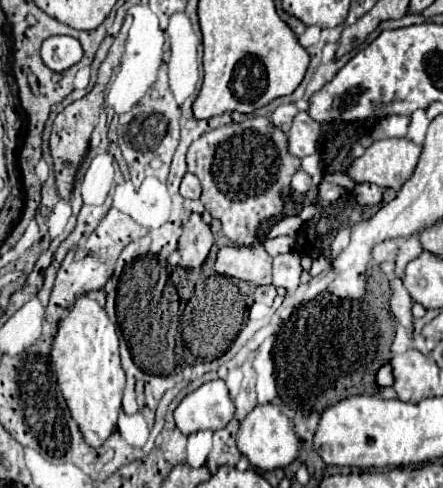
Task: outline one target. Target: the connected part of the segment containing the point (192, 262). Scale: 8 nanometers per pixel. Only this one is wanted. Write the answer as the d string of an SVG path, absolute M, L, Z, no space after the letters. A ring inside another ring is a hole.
M192 213L190 219L182 227L182 237L178 241L180 251L180 265L186 269L200 267L214 243L210 227L202 221L198 213Z

